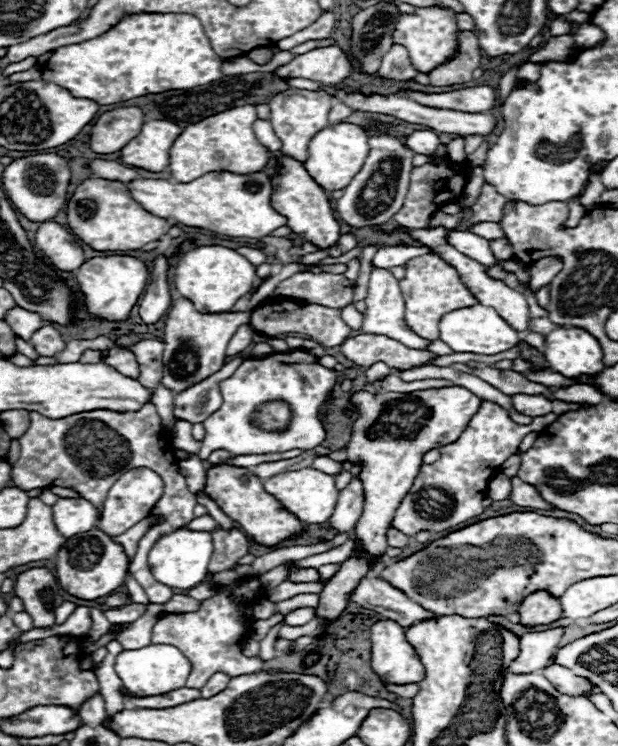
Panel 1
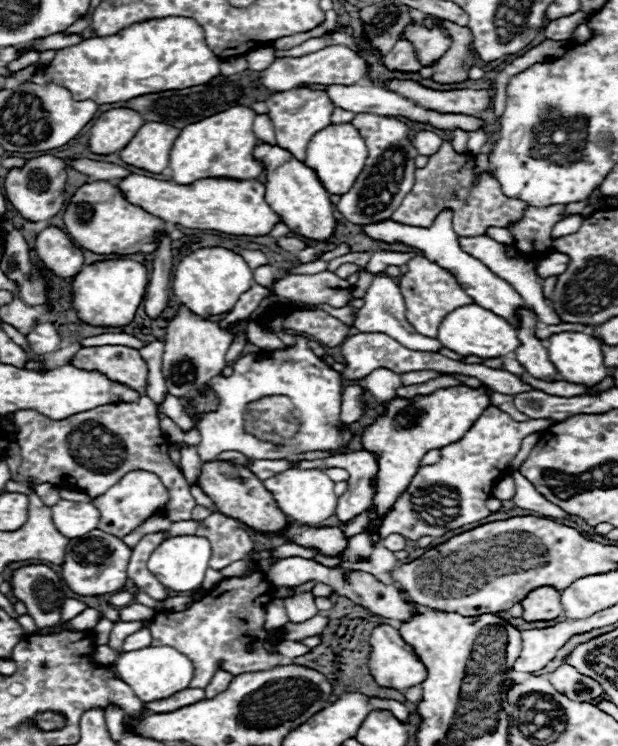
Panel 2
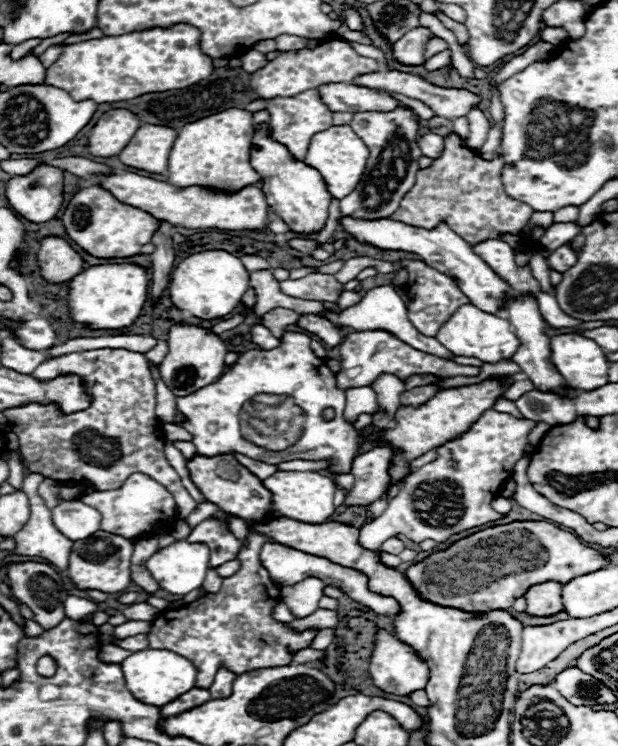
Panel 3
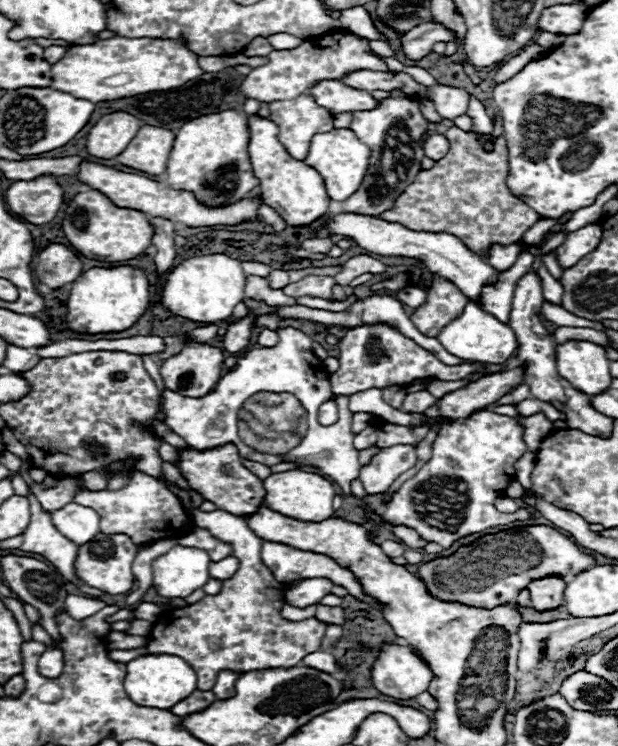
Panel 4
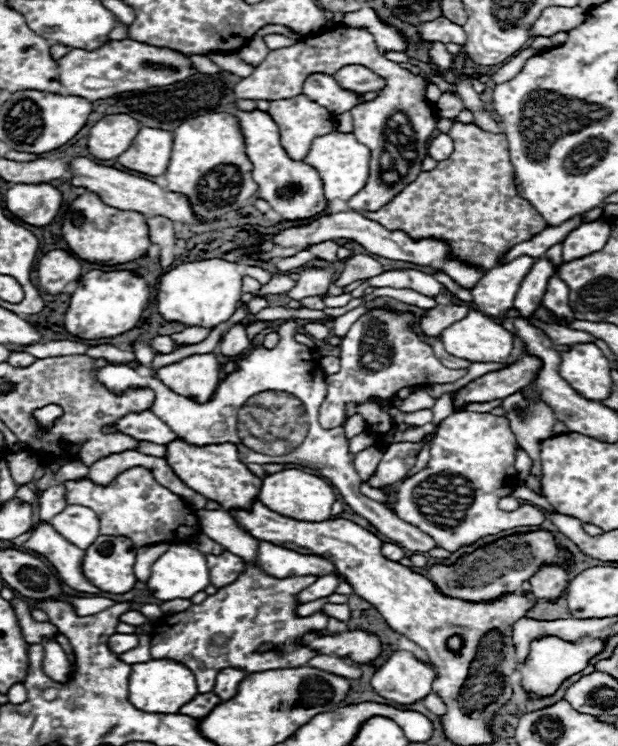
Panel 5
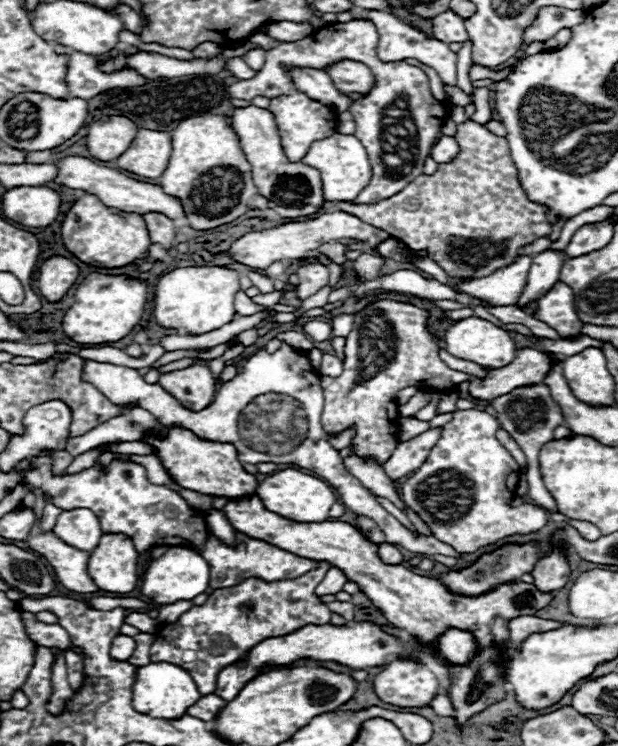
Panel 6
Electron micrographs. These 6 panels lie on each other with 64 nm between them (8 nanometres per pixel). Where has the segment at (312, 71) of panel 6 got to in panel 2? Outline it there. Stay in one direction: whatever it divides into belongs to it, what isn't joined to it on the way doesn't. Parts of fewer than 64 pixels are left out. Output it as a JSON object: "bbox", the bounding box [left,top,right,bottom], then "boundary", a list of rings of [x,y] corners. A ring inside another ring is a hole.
{"bbox":[324,84,484,130],"boundary":[[[334,84],[334,86],[326,86],[324,90],[328,94],[328,98],[332,100],[332,104],[336,108],[344,108],[344,110],[350,110],[354,114],[358,112],[370,112],[370,114],[384,114],[384,116],[404,116],[412,122],[428,122],[436,128],[462,128],[462,130],[476,130],[478,126],[484,126],[482,120],[474,118],[474,116],[454,116],[454,114],[438,114],[438,112],[432,112],[432,110],[424,110],[420,106],[416,106],[414,102],[402,98],[400,94],[396,92],[390,92],[390,90],[384,90],[384,88],[378,88],[378,86],[372,86],[372,84],[352,84],[352,86],[342,86],[342,84]]]}

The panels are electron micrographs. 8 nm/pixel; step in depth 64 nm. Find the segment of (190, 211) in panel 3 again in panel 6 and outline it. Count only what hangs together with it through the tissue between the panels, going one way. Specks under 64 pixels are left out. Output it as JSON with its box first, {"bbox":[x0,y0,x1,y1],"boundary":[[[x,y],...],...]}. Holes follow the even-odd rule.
{"bbox":[52,156,184,220],"boundary":[[[68,156],[68,158],[58,160],[58,162],[56,162],[56,168],[58,168],[58,176],[56,176],[52,182],[60,184],[60,186],[66,186],[66,188],[72,188],[72,190],[84,190],[84,192],[88,192],[88,194],[94,194],[94,196],[98,196],[100,202],[106,204],[108,208],[118,208],[118,210],[122,210],[122,212],[136,212],[136,214],[162,212],[162,214],[170,216],[172,220],[184,216],[180,202],[178,202],[176,198],[164,194],[160,186],[132,180],[132,178],[124,176],[122,172],[112,170],[112,168],[106,168],[106,166],[98,166],[98,164],[94,164],[92,160],[88,160],[88,158]]]}

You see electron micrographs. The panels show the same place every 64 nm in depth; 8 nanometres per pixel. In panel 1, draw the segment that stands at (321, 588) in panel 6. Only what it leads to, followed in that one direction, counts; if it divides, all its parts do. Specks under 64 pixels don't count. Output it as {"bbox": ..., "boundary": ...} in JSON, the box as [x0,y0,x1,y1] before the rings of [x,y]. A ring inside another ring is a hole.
{"bbox":[286,606,316,626],"boundary":[[[310,606],[308,608],[296,608],[296,610],[292,610],[292,612],[286,614],[286,624],[290,624],[290,626],[302,626],[302,624],[310,622],[314,616],[316,616],[316,610],[310,608]]]}

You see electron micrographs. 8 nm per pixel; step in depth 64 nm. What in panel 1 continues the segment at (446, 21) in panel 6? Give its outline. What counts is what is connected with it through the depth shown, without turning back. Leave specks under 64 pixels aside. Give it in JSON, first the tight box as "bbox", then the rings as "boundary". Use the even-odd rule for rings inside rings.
{"bbox":[378,44,418,80],"boundary":[[[394,44],[390,52],[382,58],[382,66],[378,70],[380,76],[384,78],[396,78],[396,80],[410,80],[418,74],[414,64],[410,62],[410,56],[404,46]]]}

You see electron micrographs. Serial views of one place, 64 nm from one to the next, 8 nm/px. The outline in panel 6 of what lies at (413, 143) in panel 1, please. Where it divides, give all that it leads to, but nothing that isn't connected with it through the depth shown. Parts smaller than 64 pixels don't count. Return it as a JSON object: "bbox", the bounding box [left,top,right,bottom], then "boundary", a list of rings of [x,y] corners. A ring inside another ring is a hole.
{"bbox":[430,136,458,164],"boundary":[[[442,136],[438,140],[438,144],[434,144],[430,156],[438,162],[438,164],[446,164],[450,160],[454,160],[458,156],[458,142],[450,136]]]}

